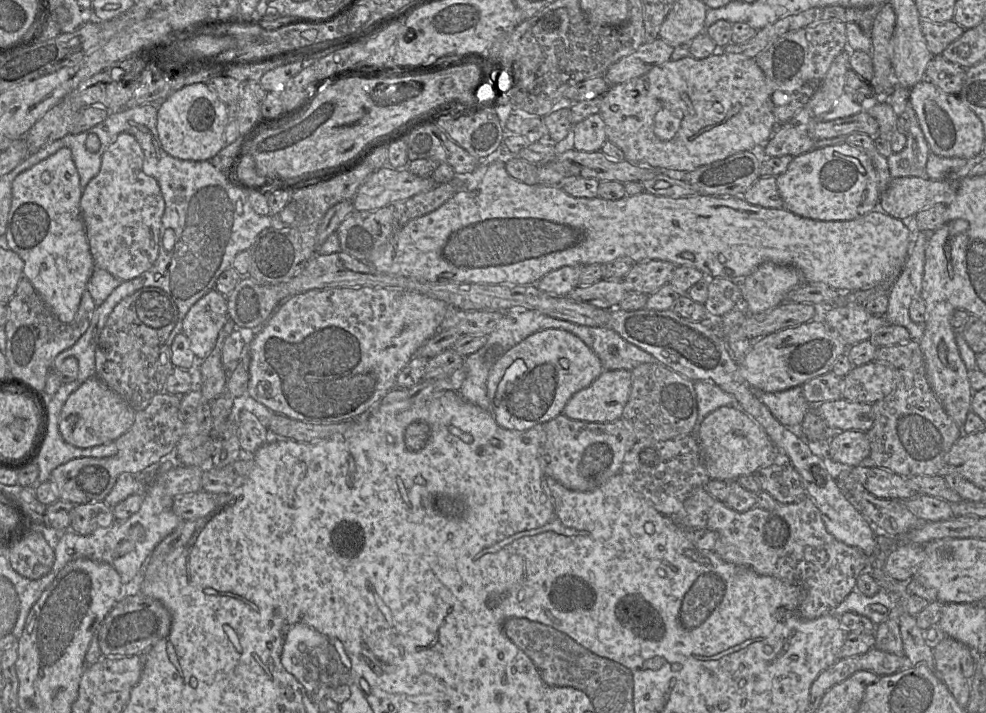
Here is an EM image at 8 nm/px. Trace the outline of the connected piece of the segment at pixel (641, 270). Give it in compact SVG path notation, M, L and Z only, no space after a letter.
M647 260L635 263L623 280L630 292L651 295L669 282L675 268L668 261Z

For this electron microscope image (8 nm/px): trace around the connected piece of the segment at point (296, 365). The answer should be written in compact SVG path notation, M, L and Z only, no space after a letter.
M333 287L312 289L296 294L285 300L262 327L254 332L248 332L247 347L250 363L247 393L274 413L307 423L331 424L365 415L390 390L395 388L399 372L408 364L418 348L437 333L448 309L449 305L442 300L400 288Z

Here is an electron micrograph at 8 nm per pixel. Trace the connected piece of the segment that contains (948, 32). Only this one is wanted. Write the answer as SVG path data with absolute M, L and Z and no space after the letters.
M921 18L920 28L933 56L940 55L949 44L958 39L965 31L954 20L936 23Z

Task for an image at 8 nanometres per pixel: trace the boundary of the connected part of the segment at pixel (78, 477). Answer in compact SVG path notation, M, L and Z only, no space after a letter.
M158 391L145 409L135 413L130 429L115 440L116 455L107 458L75 458L56 467L48 481L54 486L59 500L74 505L103 501L122 473L138 474L172 457L185 427L185 423L179 419L181 396Z

